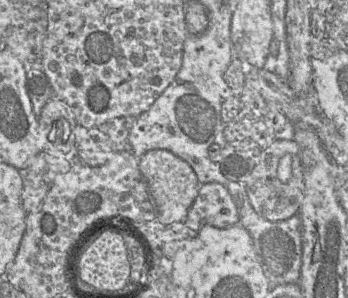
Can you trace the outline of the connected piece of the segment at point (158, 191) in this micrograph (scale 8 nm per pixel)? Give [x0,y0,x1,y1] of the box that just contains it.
[139,149,200,226]

